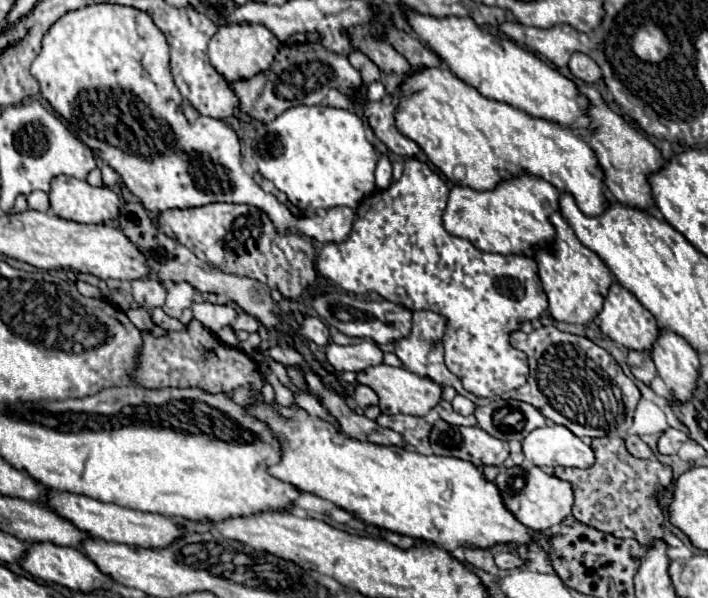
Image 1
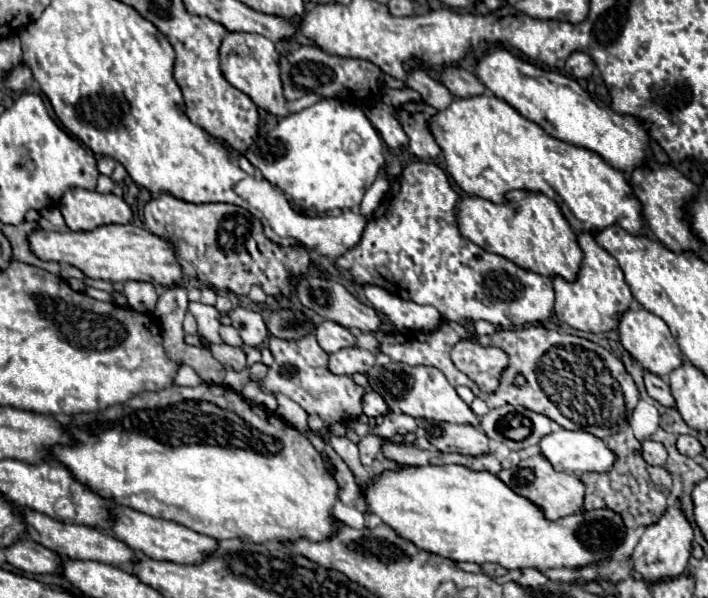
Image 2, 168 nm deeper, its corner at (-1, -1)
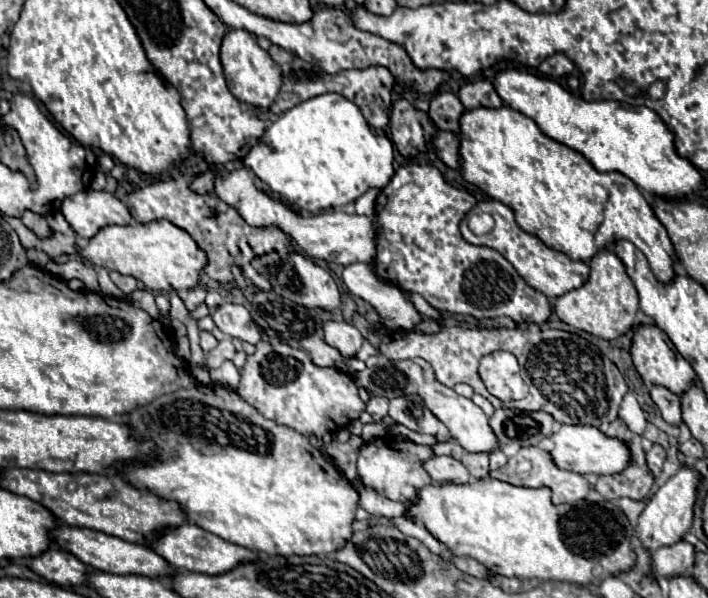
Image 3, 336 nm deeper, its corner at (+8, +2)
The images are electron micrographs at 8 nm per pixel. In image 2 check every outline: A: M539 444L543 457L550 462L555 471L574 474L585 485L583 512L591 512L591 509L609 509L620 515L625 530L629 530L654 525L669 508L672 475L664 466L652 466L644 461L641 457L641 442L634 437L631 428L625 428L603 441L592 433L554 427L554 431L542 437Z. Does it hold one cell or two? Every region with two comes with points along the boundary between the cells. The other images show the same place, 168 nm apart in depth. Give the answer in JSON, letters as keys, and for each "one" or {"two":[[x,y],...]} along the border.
{"A":{"two":[[604,441],[613,453],[613,464],[604,472],[582,472],[578,476]]}}

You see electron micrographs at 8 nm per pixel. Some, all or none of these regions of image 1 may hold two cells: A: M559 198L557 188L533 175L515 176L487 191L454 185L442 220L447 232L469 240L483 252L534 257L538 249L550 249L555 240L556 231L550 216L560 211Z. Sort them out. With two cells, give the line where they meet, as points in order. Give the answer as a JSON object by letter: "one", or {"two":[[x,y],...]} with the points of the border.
{"A":"one"}

